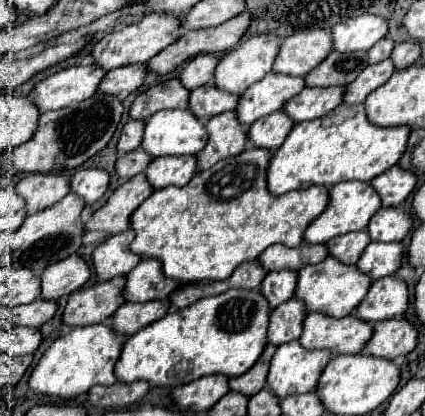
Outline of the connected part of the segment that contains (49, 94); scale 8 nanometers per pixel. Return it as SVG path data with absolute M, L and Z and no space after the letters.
M95 62L69 66L41 80L31 92L31 98L41 112L67 108L91 98L105 74Z

